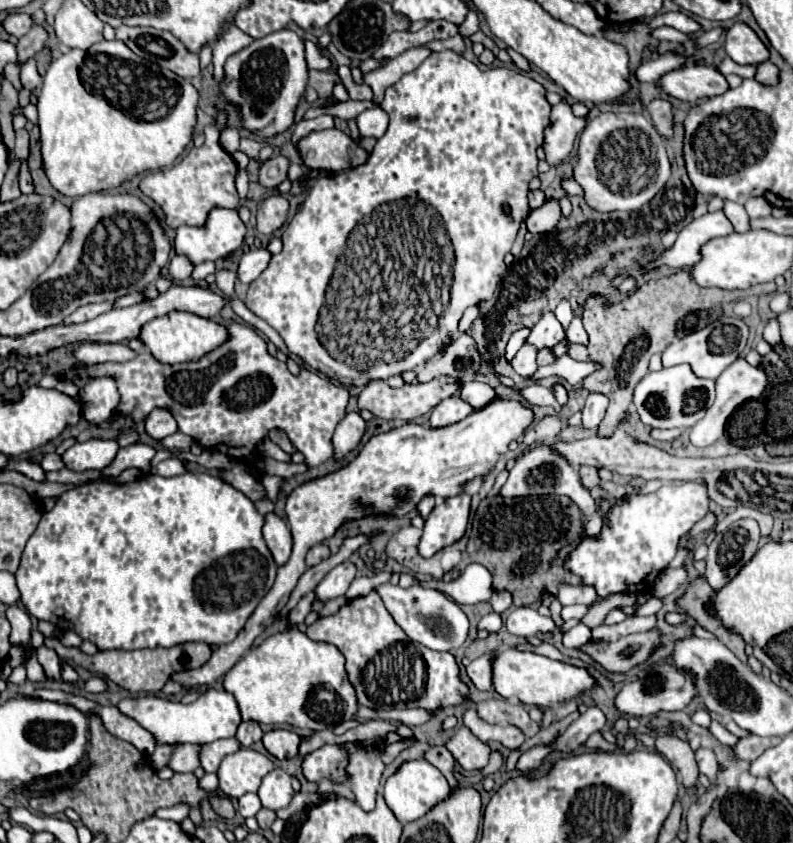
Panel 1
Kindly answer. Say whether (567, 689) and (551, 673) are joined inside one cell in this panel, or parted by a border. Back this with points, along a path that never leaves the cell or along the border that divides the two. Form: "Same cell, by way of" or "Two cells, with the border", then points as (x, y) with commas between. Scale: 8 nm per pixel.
Same cell, by way of (554, 684)

